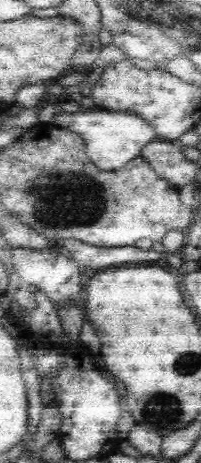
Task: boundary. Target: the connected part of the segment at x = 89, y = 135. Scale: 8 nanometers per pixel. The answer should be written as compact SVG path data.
M92 108L92 111L86 111L86 113L66 114L62 112L54 116L52 124L82 136L88 160L103 172L116 171L124 167L132 159L140 157L142 149L151 143L150 141L157 139L154 128L150 122L146 121L146 118L126 110Z

